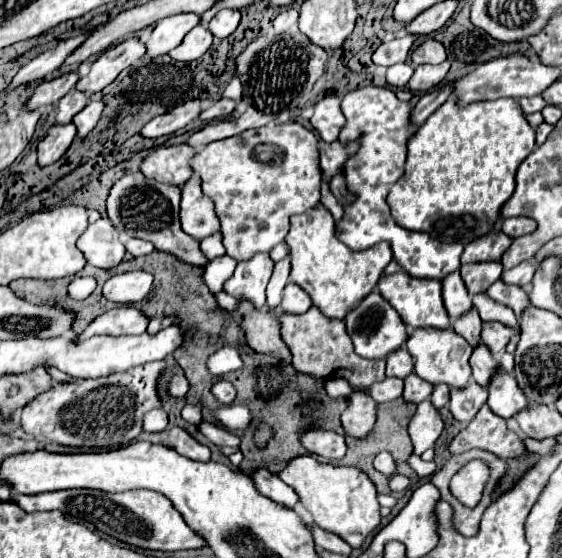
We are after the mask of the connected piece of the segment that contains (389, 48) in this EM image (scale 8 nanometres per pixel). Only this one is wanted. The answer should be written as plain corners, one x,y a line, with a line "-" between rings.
405,34
403,38
381,44
373,54
373,62
379,64
379,66
385,66
385,68
389,68
393,64
399,64
399,62
405,62
407,56
409,56
409,50
413,46
413,40
415,40
415,36

